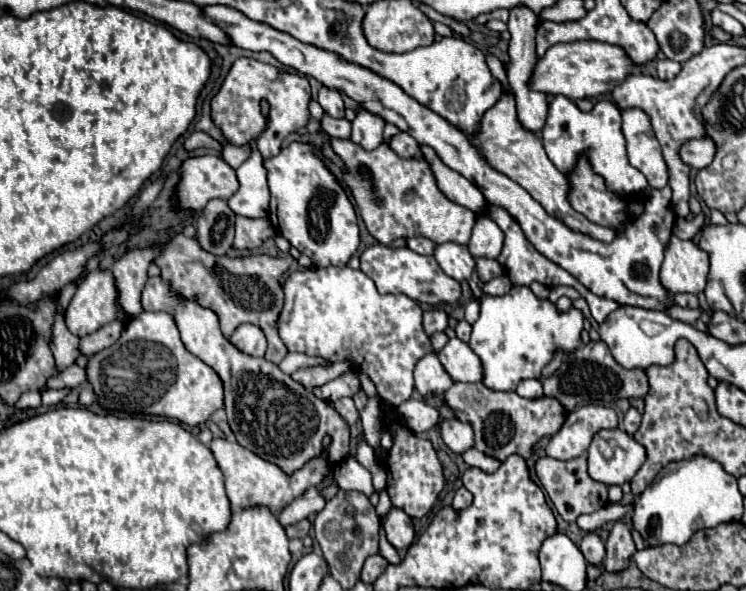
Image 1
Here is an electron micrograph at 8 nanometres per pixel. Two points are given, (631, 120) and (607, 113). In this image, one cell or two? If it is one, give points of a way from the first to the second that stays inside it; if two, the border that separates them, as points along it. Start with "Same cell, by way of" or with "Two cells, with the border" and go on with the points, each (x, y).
Two cells, with the border (621, 111), (622, 134), (626, 139), (627, 155), (630, 164), (642, 172), (651, 189)

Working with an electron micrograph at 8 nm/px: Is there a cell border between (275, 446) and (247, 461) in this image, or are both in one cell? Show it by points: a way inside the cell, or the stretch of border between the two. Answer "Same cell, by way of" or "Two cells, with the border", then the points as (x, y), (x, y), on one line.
Two cells, with the border (233, 439), (240, 446), (244, 446), (250, 452), (254, 452), (256, 456), (260, 456), (262, 460), (276, 464), (285, 473)

